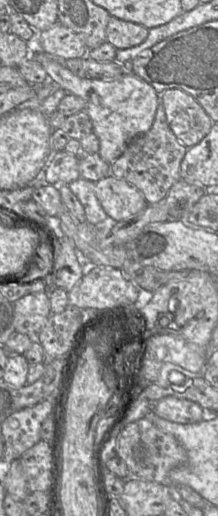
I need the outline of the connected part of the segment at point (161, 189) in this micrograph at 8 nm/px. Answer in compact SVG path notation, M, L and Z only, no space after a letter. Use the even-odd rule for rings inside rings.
M161 96L151 129L134 139L123 154L110 165L110 174L127 181L139 189L148 204L157 204L165 199L170 188L179 181L181 162L187 148L170 129Z

